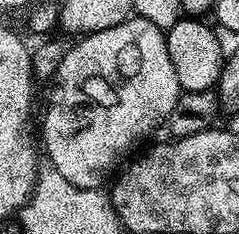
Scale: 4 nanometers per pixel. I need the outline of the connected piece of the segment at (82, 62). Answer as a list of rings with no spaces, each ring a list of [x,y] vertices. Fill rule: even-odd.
[[[139,16],[129,17],[128,21],[118,24],[114,28],[106,28],[99,30],[93,34],[85,34],[71,48],[70,52],[66,52],[66,60],[62,60],[62,64],[56,69],[54,75],[54,83],[56,87],[52,90],[52,103],[48,106],[48,111],[44,114],[44,150],[48,153],[51,169],[62,172],[62,176],[70,184],[74,184],[78,188],[86,188],[87,190],[99,190],[109,181],[108,169],[131,148],[135,142],[140,142],[156,125],[163,123],[170,116],[170,112],[174,108],[174,104],[178,104],[181,96],[180,85],[178,84],[178,76],[174,73],[174,64],[170,64],[170,52],[168,51],[168,39],[165,31],[159,30],[154,24],[150,24],[150,20]]]

